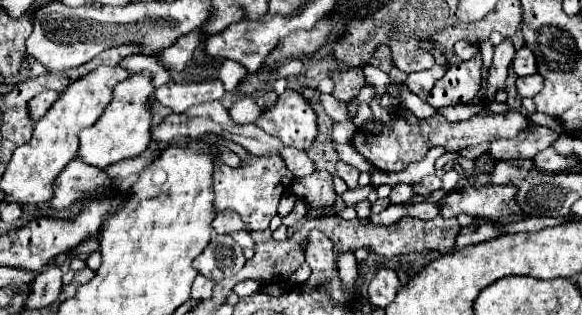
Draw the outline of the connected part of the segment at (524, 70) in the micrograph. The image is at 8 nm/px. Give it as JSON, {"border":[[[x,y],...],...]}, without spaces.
{"border":[[[527,46],[515,52],[513,70],[515,70],[517,76],[529,76],[529,74],[535,74],[537,72],[537,60],[535,60],[533,52]]]}

